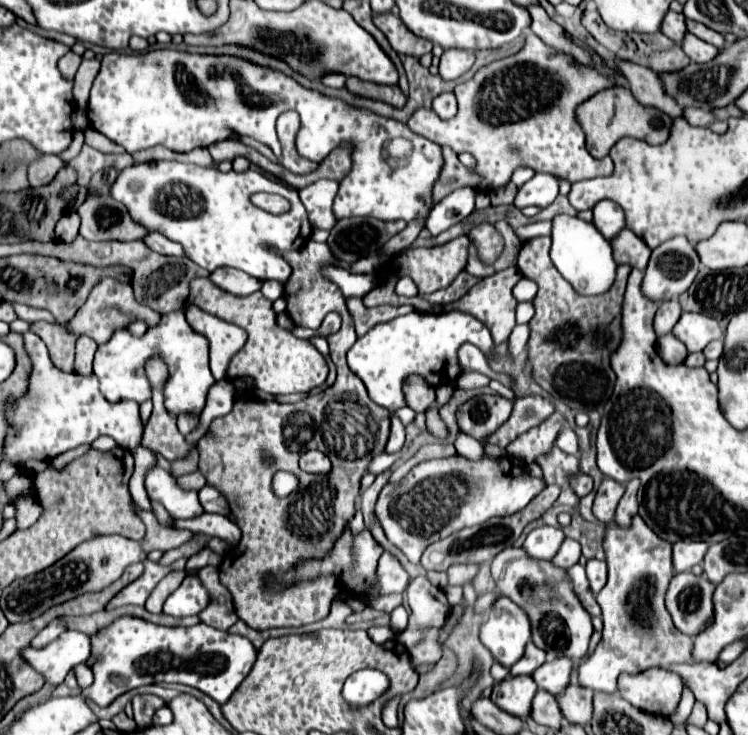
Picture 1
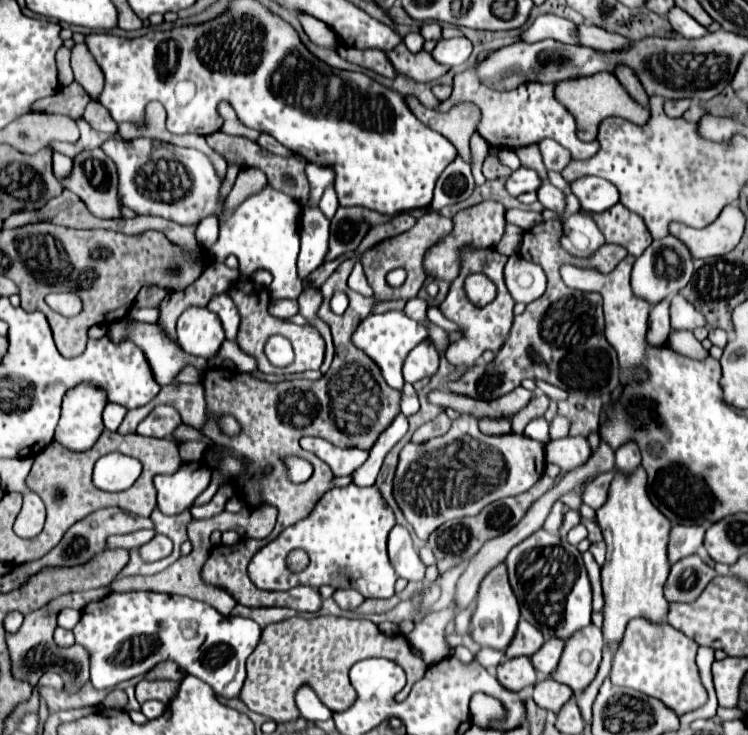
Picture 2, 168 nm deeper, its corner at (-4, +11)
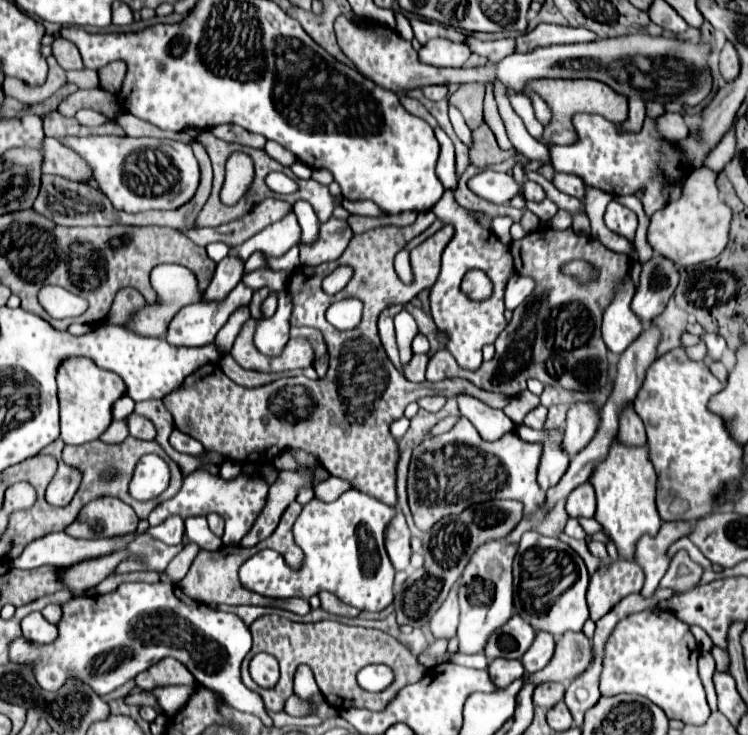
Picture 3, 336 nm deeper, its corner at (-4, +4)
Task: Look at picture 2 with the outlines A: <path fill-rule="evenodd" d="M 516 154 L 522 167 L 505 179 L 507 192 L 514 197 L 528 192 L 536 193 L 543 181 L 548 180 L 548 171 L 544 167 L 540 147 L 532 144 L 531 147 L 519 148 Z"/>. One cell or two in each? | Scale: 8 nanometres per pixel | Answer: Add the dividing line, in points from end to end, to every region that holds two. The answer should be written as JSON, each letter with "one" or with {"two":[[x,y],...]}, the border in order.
{"A":{"two":[[522,167],[534,169],[543,180]]}}

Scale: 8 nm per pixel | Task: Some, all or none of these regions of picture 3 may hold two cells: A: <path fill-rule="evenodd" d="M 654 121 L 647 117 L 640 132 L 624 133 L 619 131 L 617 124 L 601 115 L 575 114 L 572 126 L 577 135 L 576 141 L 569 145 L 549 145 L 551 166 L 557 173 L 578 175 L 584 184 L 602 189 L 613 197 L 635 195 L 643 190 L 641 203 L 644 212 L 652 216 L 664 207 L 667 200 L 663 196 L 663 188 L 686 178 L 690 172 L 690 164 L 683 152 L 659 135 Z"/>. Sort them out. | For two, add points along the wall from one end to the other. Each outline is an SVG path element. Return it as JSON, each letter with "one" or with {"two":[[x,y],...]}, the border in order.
{"A":"one"}

